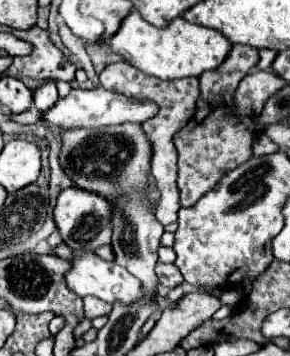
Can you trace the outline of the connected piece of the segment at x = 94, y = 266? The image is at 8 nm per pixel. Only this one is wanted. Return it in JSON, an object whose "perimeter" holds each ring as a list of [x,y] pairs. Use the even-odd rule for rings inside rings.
{"perimeter":[[[75,251],[75,257],[69,263],[71,263],[71,269],[65,273],[65,281],[67,281],[67,287],[73,293],[77,293],[79,297],[95,295],[95,297],[103,299],[105,303],[113,303],[113,301],[129,303],[143,295],[139,281],[133,275],[129,275],[127,269],[123,269],[117,263],[109,263],[109,261],[101,259],[93,251]]]}

